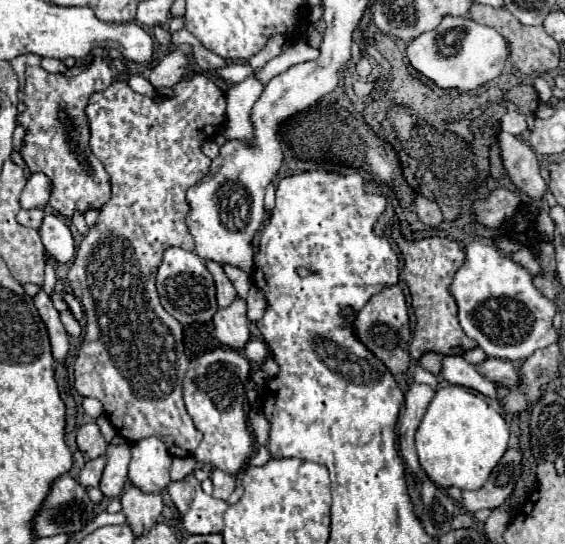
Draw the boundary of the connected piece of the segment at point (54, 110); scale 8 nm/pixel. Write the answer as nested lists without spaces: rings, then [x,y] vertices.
[[[94,57],[90,67],[80,75],[52,75],[42,67],[26,69],[24,103],[26,111],[18,113],[18,123],[24,127],[20,155],[30,173],[44,173],[52,181],[50,205],[62,215],[72,217],[76,211],[100,211],[110,201],[110,175],[90,149],[90,121],[86,115],[88,99],[110,87],[114,81],[110,63],[104,57]]]

